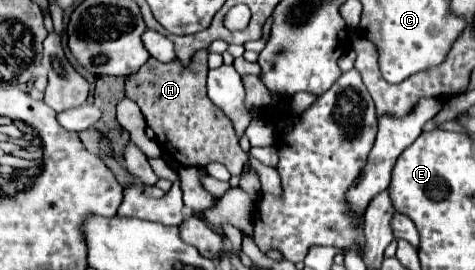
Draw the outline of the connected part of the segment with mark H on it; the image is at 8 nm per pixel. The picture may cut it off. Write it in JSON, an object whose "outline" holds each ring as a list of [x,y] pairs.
{"outline":[[[201,49],[191,57],[189,65],[181,61],[161,63],[147,59],[147,63],[133,75],[125,77],[125,95],[135,101],[153,129],[161,149],[187,167],[203,167],[209,161],[223,163],[231,175],[239,175],[249,155],[239,147],[233,121],[207,97],[207,51]]]}

